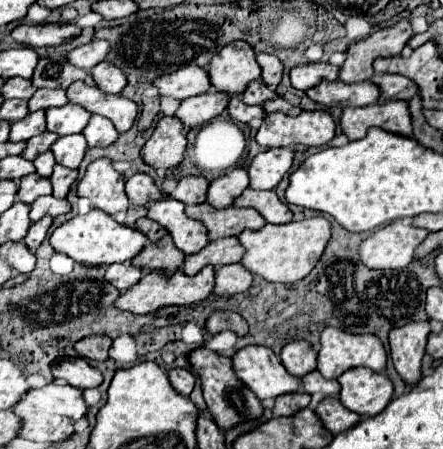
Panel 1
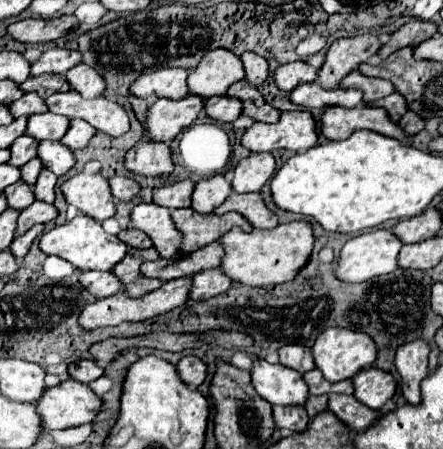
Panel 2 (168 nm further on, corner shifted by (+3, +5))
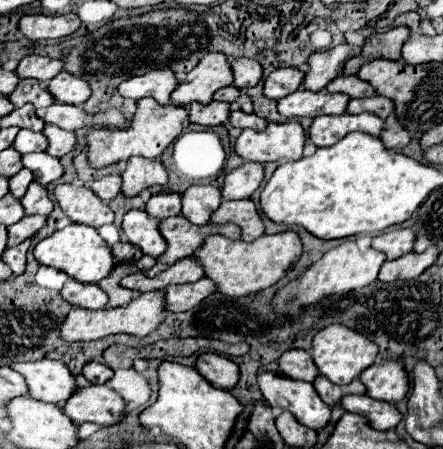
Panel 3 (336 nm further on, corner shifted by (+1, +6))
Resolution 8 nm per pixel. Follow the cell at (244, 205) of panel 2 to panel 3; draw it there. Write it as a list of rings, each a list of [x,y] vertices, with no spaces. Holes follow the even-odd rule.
[[[250,198],[244,200],[232,200],[232,202],[222,202],[220,208],[212,214],[210,222],[214,224],[224,224],[224,222],[234,222],[242,228],[242,240],[252,242],[264,234],[264,224],[262,218]]]

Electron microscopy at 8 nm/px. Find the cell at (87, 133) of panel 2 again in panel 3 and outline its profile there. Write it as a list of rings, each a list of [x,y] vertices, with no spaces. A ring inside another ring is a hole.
[[[46,124],[44,134],[50,140],[50,146],[46,152],[50,152],[52,156],[62,158],[64,154],[74,150],[74,146],[76,146],[76,132],[64,132],[62,128],[56,128],[54,124]]]

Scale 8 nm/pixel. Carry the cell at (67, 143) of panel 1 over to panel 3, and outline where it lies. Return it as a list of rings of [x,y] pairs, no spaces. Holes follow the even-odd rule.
[[[34,152],[28,156],[22,156],[22,164],[34,172],[34,178],[40,184],[50,184],[64,174],[64,166],[60,158],[48,156],[48,152]]]

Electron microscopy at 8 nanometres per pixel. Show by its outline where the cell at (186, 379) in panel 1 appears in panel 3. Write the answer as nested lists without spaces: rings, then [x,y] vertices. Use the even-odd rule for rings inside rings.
[[[212,352],[198,356],[196,370],[210,384],[214,384],[214,388],[224,388],[224,390],[234,388],[238,382],[238,374],[240,374],[238,366],[230,358],[220,356],[220,354],[212,354]]]

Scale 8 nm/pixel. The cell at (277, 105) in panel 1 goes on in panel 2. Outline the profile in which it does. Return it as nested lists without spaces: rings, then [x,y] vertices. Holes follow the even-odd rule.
[[[246,101],[242,107],[242,113],[252,117],[254,121],[262,121],[262,123],[276,123],[280,119],[280,111],[268,103],[264,103],[262,107],[256,107],[256,105],[250,105],[250,101]]]

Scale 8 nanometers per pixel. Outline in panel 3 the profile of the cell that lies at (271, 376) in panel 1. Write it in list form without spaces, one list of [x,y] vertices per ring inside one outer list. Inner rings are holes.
[[[258,372],[258,386],[272,408],[292,412],[300,424],[312,430],[328,424],[330,406],[320,400],[312,384],[292,380],[278,372]]]

